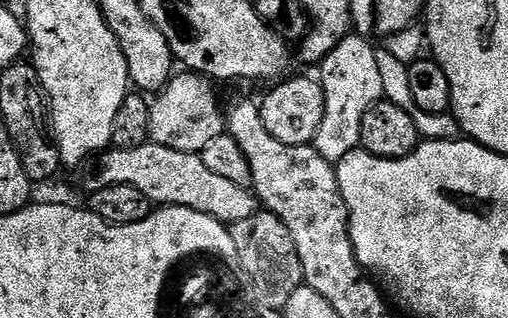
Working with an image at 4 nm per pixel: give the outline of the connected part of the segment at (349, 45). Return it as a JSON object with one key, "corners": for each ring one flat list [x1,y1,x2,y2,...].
{"corners":[[349,32,343,37,341,44,337,44,337,48,333,48,318,67,318,77,325,92,325,116,321,120,321,128,317,128,313,145,316,152,332,164,338,164,349,152,360,149,361,120,365,120,365,112,369,112,369,108,384,101,380,51,375,51,369,39,355,33]]}

